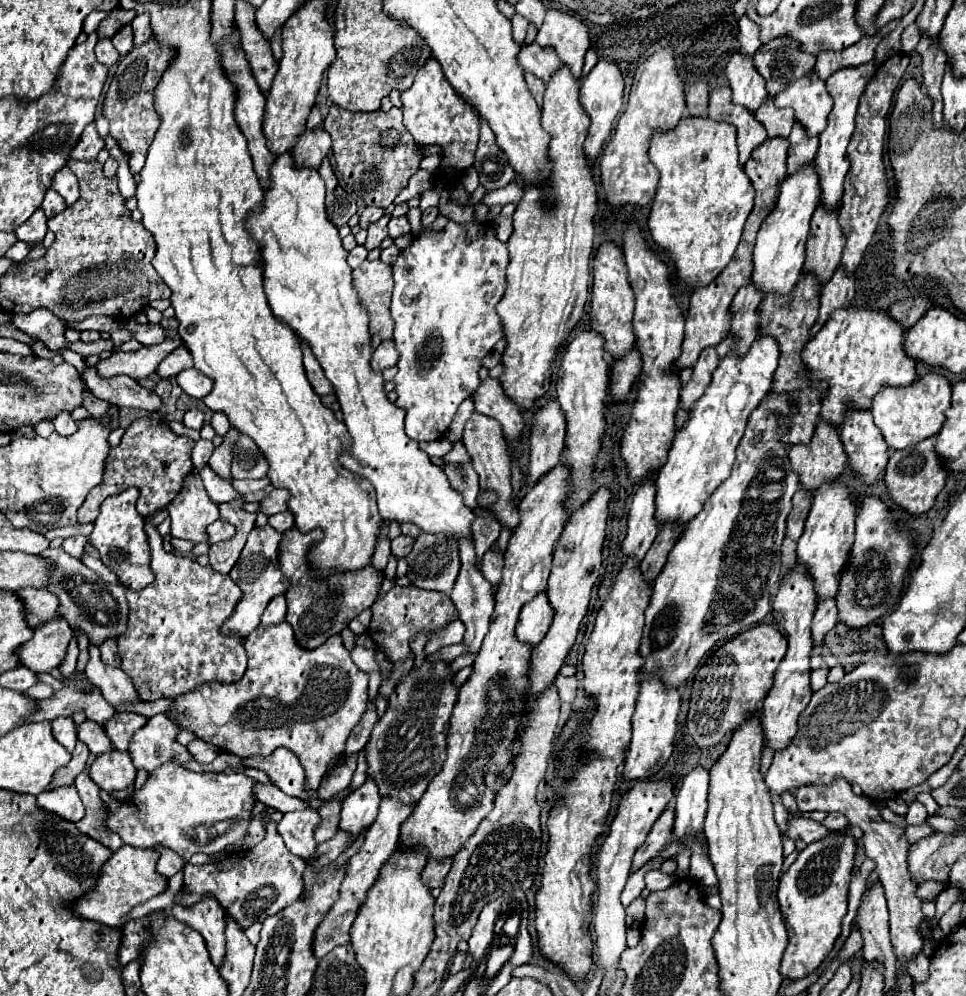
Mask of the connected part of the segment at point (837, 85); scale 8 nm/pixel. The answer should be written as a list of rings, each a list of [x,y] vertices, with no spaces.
[[[867,62],[861,64],[857,68],[843,68],[837,70],[835,74],[831,74],[827,78],[827,92],[833,98],[833,110],[829,114],[829,124],[827,128],[819,134],[819,150],[817,156],[813,160],[815,172],[819,176],[819,186],[821,186],[821,206],[825,206],[825,210],[833,210],[839,206],[841,198],[843,198],[843,180],[849,172],[849,156],[847,156],[847,144],[849,138],[853,134],[853,126],[855,126],[855,112],[857,112],[857,104],[859,98],[867,86],[867,80],[875,74],[875,62]]]

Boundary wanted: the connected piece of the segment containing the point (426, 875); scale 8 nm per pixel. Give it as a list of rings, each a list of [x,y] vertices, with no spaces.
[[[429,858],[427,860],[427,866],[423,870],[423,882],[429,884],[431,888],[441,888],[445,884],[445,878],[451,870],[451,858],[443,858],[443,860],[437,860],[437,858]]]

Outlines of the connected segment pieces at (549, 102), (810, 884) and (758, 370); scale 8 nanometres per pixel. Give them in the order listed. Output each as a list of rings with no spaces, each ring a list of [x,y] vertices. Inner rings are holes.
[[[563,66],[549,80],[545,88],[545,102],[541,114],[541,126],[551,134],[551,158],[553,158],[553,174],[551,174],[551,192],[557,196],[553,208],[543,206],[543,190],[541,188],[525,188],[525,196],[521,198],[515,214],[513,214],[513,234],[507,242],[509,246],[509,266],[507,266],[507,290],[497,304],[497,314],[501,318],[503,334],[507,338],[505,352],[501,356],[503,372],[499,376],[499,384],[509,400],[513,400],[523,412],[533,410],[535,400],[541,398],[549,390],[549,370],[559,352],[559,348],[567,342],[571,330],[581,320],[587,296],[589,296],[589,256],[593,248],[593,216],[597,210],[597,194],[595,182],[591,178],[591,168],[585,162],[583,142],[587,138],[589,118],[579,104],[579,80],[569,74],[569,68]]]
[[[833,832],[833,836],[805,846],[793,866],[781,876],[777,900],[789,932],[789,944],[781,962],[781,974],[785,978],[799,980],[809,976],[831,952],[835,938],[841,934],[841,920],[847,914],[853,862],[855,838],[845,832]]]
[[[757,338],[745,356],[733,352],[719,362],[711,384],[695,402],[687,422],[677,430],[669,450],[669,460],[655,480],[655,522],[659,526],[675,524],[679,526],[679,534],[683,534],[685,526],[703,510],[713,490],[729,478],[735,464],[735,450],[745,432],[749,414],[769,394],[775,368],[777,346],[773,346],[769,338]]]

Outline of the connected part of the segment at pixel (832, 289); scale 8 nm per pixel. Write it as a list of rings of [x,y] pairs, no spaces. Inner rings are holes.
[[[837,268],[831,282],[821,290],[819,320],[811,328],[811,338],[827,324],[827,320],[837,308],[849,308],[853,296],[855,296],[855,278],[845,278],[845,274],[841,274],[841,268]]]

